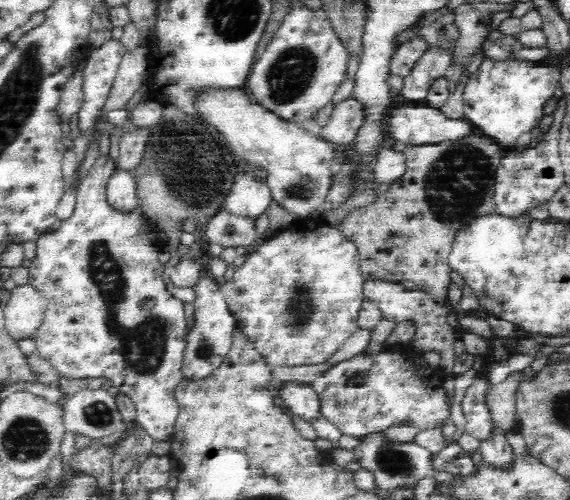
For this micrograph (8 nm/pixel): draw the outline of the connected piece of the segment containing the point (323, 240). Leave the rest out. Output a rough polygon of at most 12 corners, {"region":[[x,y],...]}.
{"region":[[300,217],[237,268],[234,317],[271,370],[358,331],[358,248]]}

